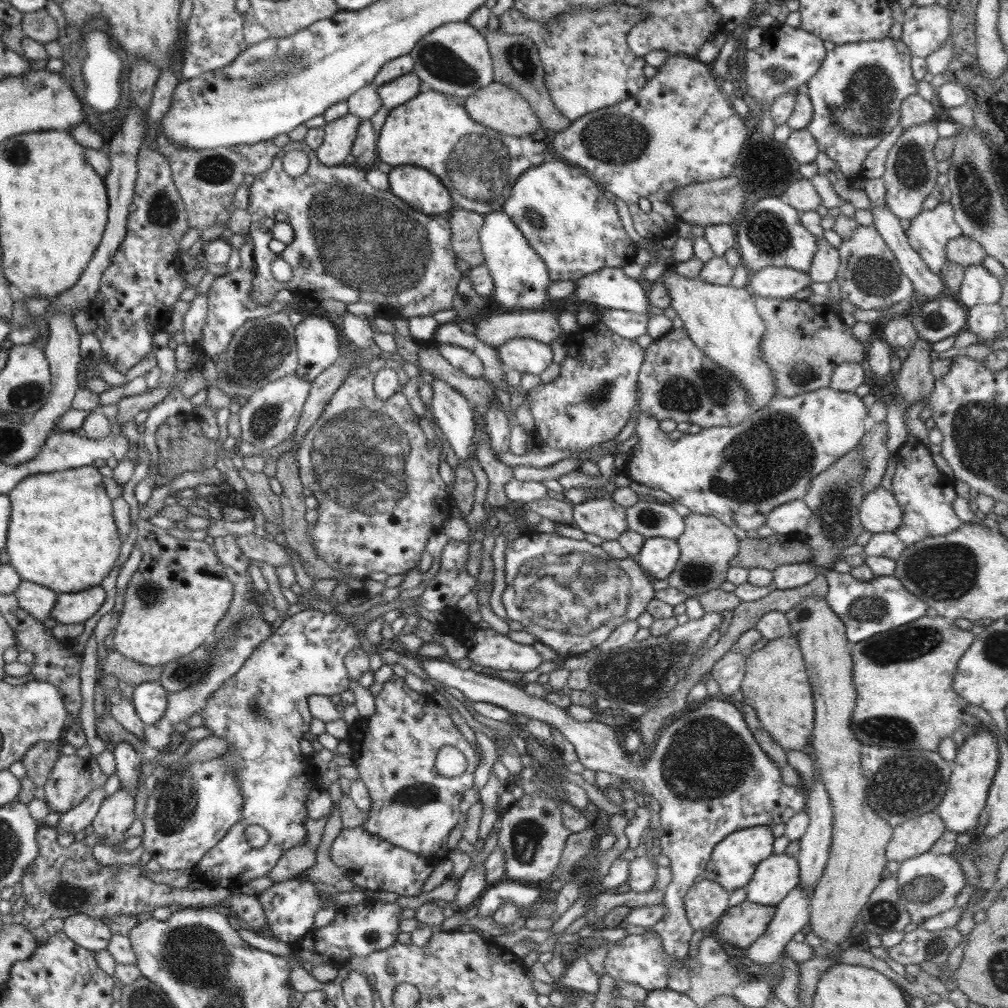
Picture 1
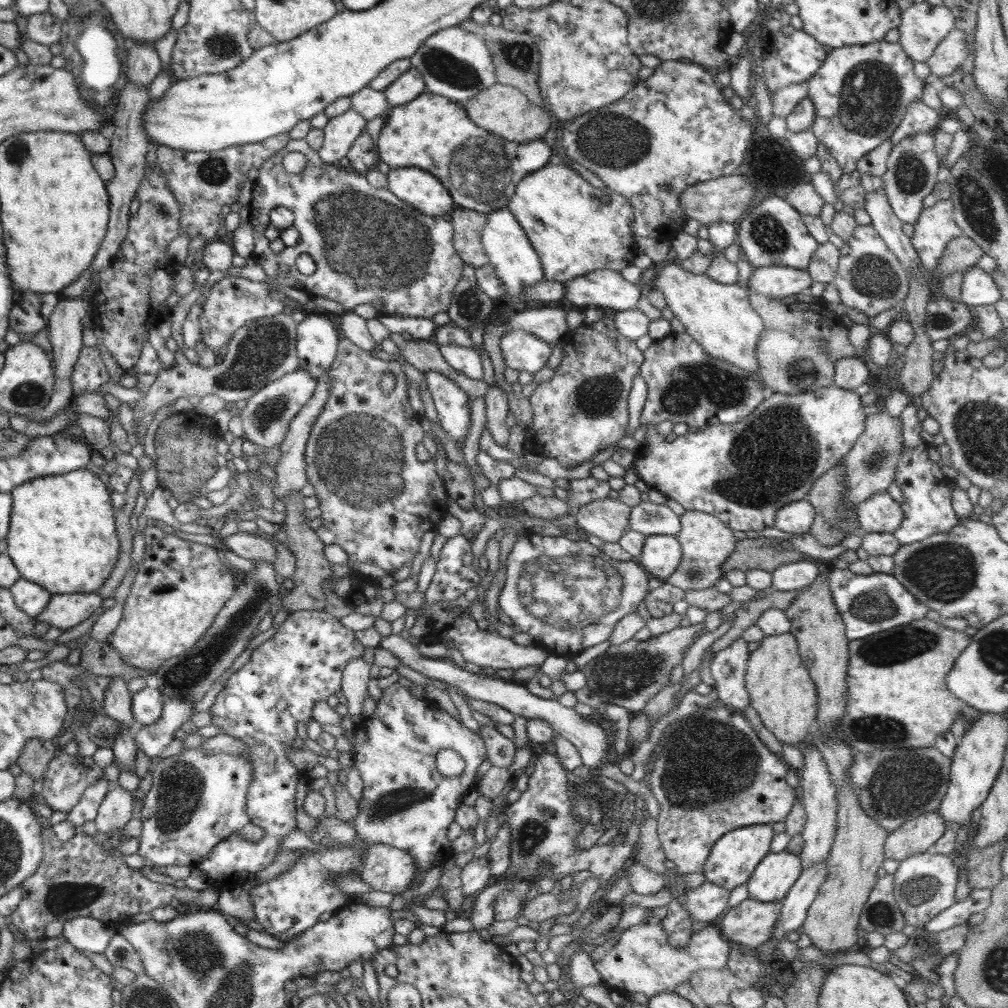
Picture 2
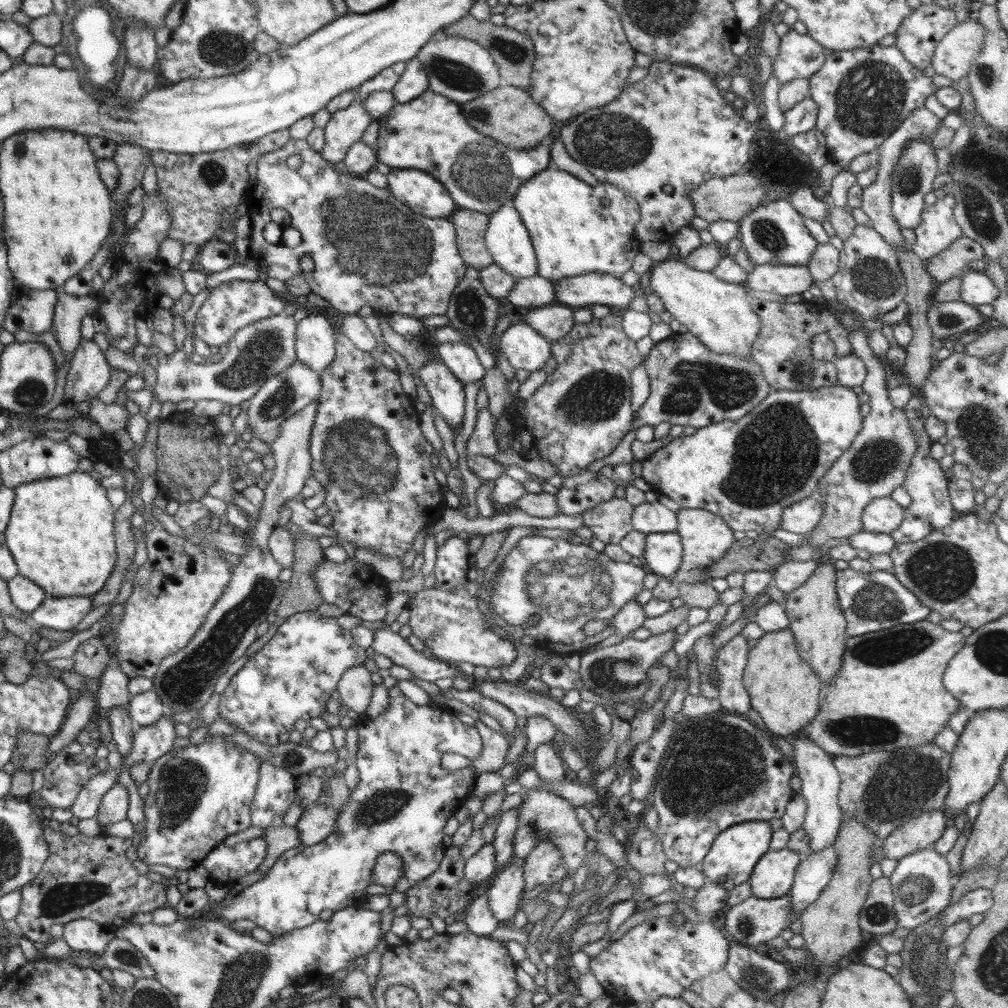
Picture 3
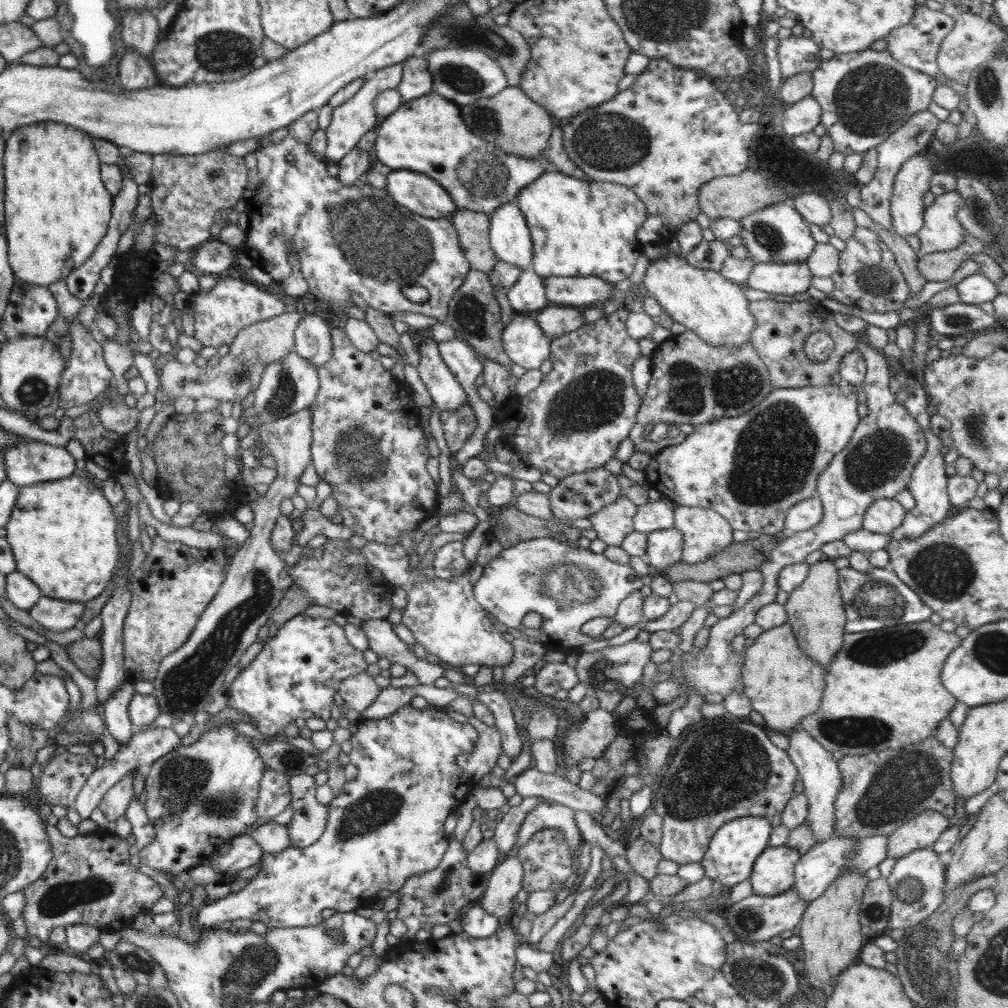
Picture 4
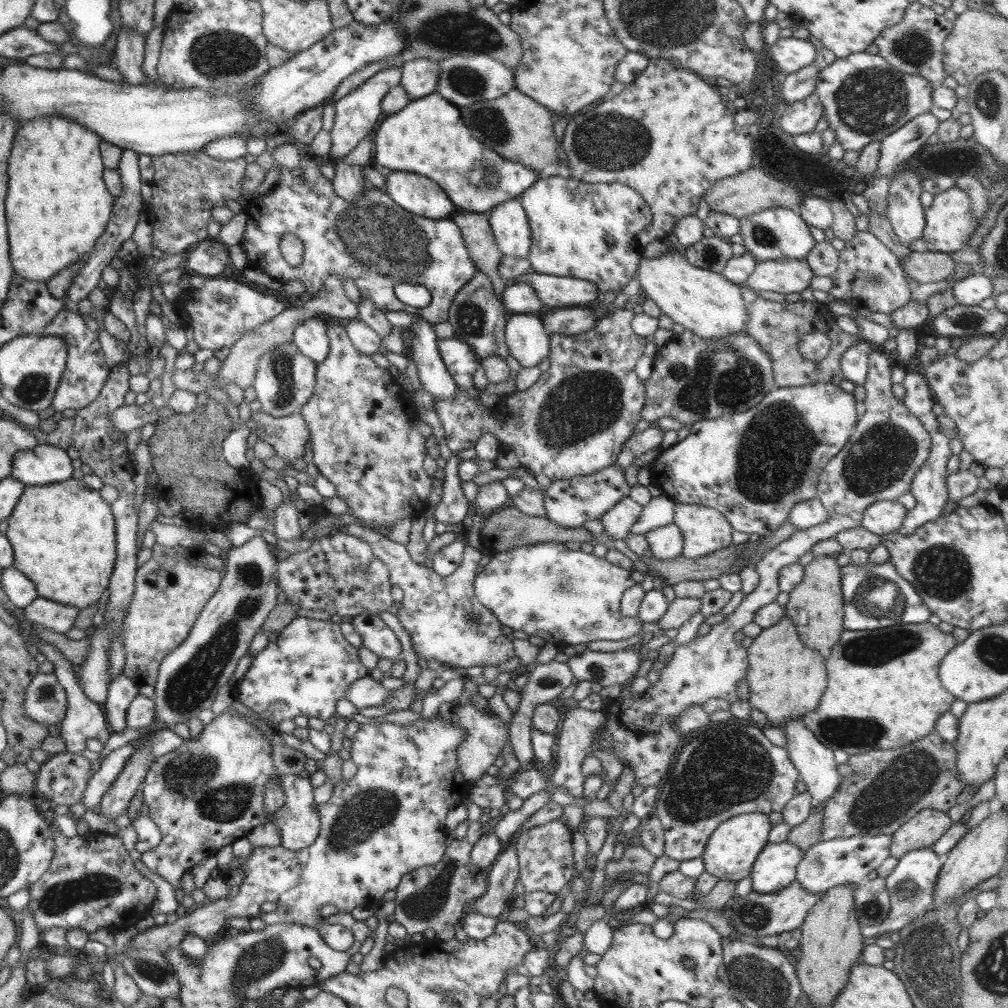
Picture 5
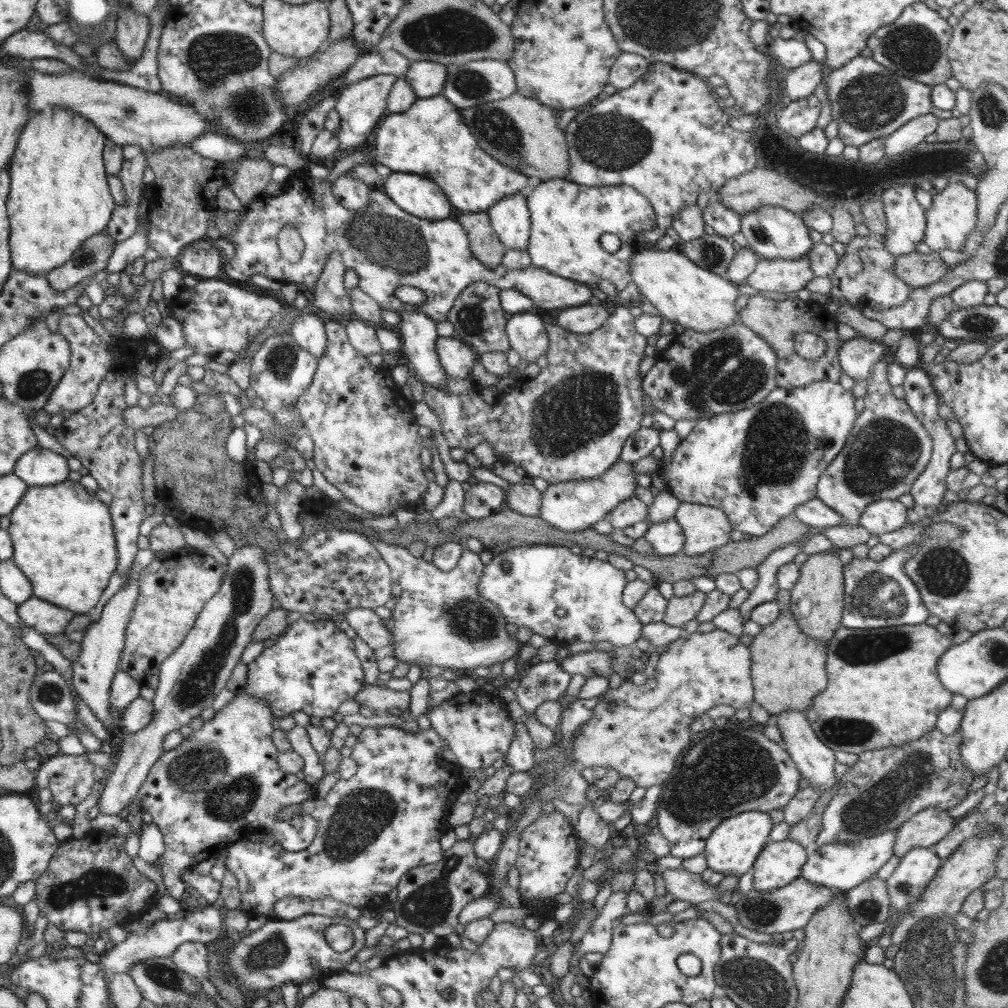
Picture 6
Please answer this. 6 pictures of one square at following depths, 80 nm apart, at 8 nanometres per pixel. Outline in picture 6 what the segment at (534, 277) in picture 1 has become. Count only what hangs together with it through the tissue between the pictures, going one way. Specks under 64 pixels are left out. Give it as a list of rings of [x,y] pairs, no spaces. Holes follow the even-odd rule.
[[[523,192],[497,200],[486,213],[495,233],[506,248],[527,250],[531,218],[527,198]]]

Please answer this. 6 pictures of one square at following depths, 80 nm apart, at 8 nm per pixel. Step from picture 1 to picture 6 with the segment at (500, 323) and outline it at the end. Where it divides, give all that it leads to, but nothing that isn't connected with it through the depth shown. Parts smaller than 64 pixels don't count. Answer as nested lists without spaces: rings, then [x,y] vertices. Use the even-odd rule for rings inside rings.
[[[592,300],[586,305],[563,309],[554,320],[565,331],[587,335],[600,328],[608,320],[610,312],[611,309],[602,306],[598,300]]]

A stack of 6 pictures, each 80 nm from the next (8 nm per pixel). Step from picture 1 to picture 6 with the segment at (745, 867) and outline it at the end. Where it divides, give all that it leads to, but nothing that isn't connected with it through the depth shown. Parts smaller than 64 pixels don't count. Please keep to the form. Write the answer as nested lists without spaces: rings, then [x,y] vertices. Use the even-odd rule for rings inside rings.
[[[746,811],[736,816],[723,820],[716,828],[712,829],[710,836],[706,839],[704,858],[707,868],[721,875],[735,876],[740,878],[746,874],[758,858],[764,845],[770,840],[773,824],[769,813],[758,811]]]

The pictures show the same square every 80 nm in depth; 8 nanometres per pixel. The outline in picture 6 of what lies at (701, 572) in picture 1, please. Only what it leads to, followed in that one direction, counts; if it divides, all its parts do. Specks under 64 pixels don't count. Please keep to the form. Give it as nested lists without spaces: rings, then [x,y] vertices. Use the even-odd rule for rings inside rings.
[[[681,503],[674,519],[685,535],[683,553],[687,556],[714,552],[731,541],[732,526],[718,508]]]

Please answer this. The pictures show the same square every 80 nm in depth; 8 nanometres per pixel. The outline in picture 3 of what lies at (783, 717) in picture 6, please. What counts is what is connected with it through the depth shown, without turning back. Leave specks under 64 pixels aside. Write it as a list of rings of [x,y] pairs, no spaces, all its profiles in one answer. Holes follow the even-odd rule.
[[[801,734],[792,740],[793,760],[796,776],[801,780],[798,792],[807,804],[803,829],[810,837],[812,853],[819,853],[827,846],[833,845],[837,839],[842,820],[842,811],[839,807],[839,789],[841,778],[830,753],[820,748],[806,734]]]

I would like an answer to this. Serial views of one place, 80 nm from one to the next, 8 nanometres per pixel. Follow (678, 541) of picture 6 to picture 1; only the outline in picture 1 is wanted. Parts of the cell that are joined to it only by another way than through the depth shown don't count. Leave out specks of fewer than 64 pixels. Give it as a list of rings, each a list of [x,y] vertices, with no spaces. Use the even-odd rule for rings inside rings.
[[[645,538],[636,558],[640,568],[652,580],[665,580],[676,569],[680,557],[679,545],[670,538]]]

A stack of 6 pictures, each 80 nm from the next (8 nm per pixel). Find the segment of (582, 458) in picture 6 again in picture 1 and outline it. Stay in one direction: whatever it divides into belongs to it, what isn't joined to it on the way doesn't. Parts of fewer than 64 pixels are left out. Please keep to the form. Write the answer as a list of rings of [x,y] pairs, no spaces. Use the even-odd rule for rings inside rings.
[[[604,323],[580,327],[565,340],[566,356],[553,382],[539,383],[527,391],[527,402],[534,419],[534,433],[540,436],[545,446],[558,450],[583,452],[603,442],[614,440],[626,423],[634,417],[632,410],[638,405],[637,376],[644,360],[644,349],[636,343],[612,332]]]

